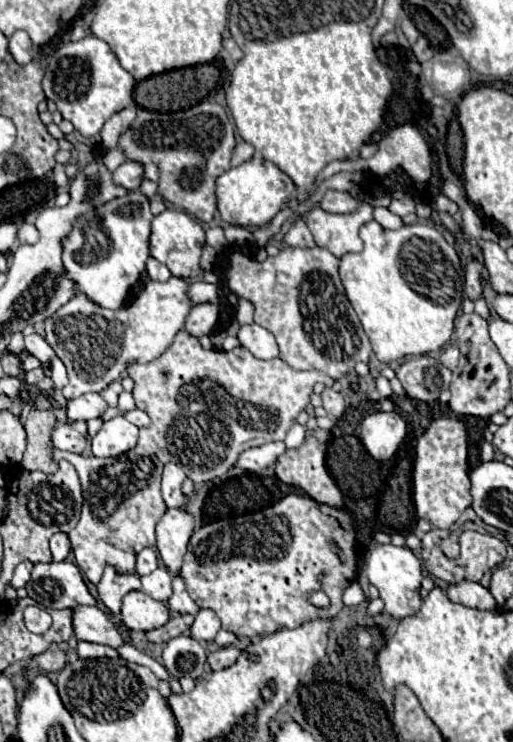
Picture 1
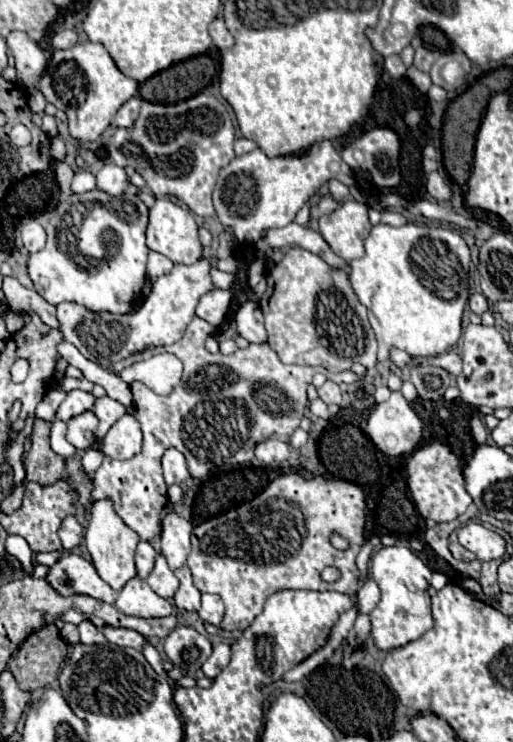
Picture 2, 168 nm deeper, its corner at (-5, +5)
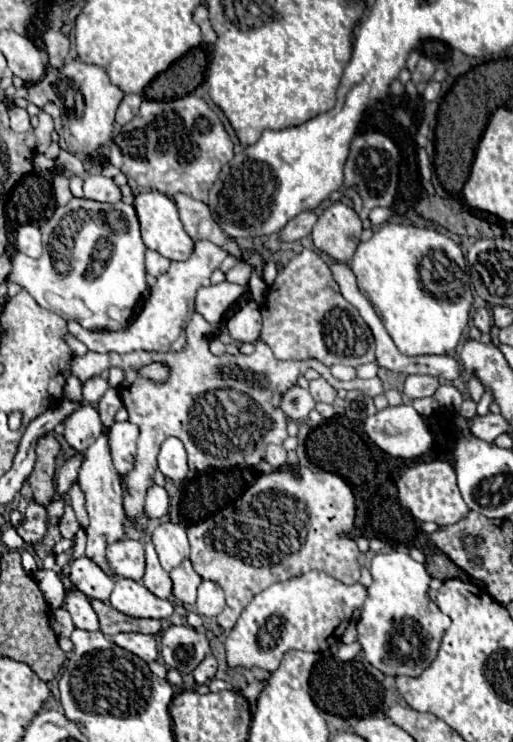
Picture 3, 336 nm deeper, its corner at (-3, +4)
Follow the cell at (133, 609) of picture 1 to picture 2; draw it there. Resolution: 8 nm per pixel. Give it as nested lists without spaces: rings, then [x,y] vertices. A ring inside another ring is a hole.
[[[133,577],[115,599],[115,607],[133,617],[165,617],[173,613],[167,599],[159,597],[143,579]]]

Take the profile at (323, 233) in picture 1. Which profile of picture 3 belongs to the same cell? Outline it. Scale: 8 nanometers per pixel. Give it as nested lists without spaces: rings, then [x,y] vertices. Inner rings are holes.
[[[335,202],[319,216],[313,228],[315,246],[337,262],[349,262],[361,242],[361,218],[347,202]]]

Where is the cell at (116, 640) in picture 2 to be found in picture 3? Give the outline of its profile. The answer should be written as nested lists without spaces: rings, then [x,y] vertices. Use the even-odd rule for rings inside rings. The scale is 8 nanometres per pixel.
[[[115,634],[111,638],[117,646],[133,652],[135,656],[143,658],[145,662],[153,662],[157,660],[157,646],[155,646],[155,638],[147,636],[147,634]]]

